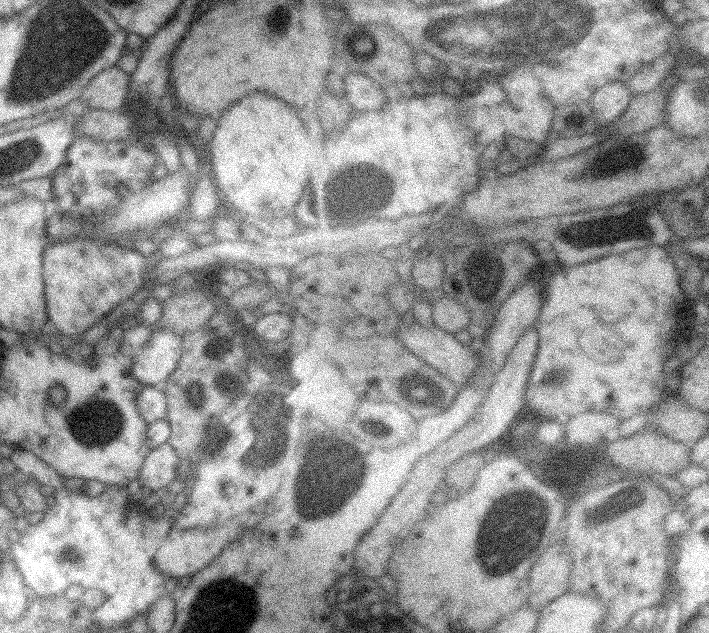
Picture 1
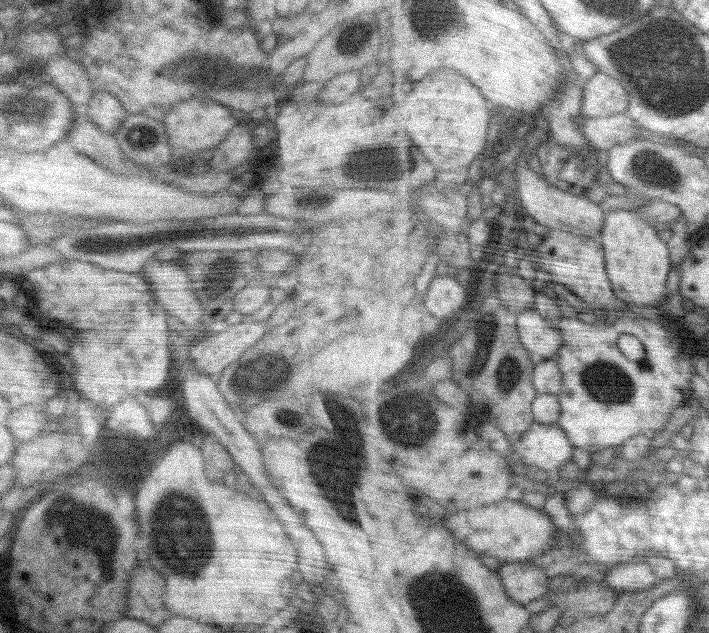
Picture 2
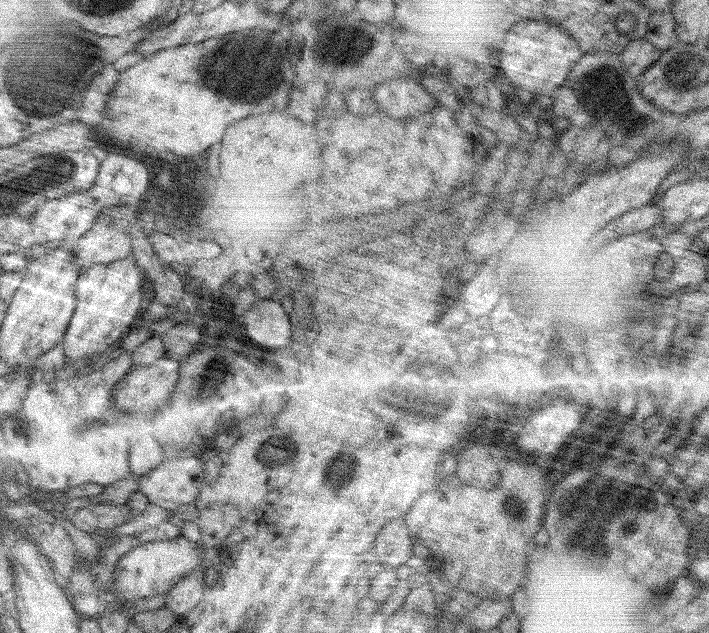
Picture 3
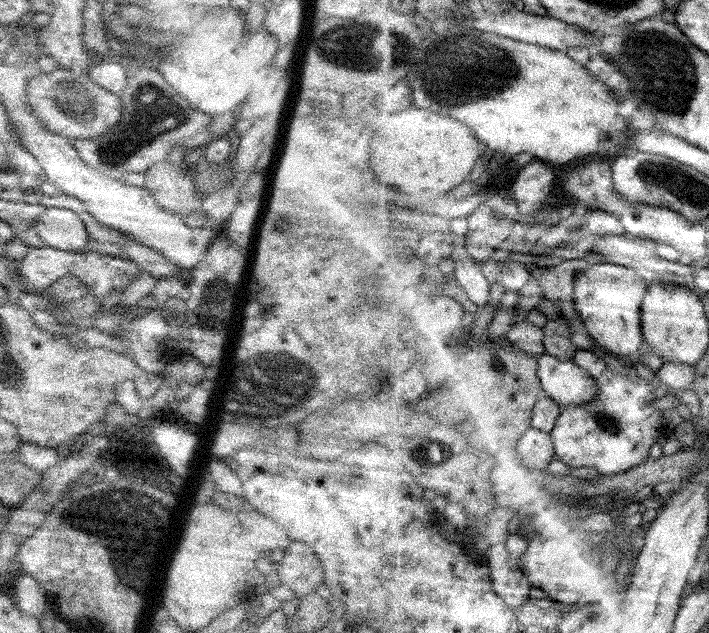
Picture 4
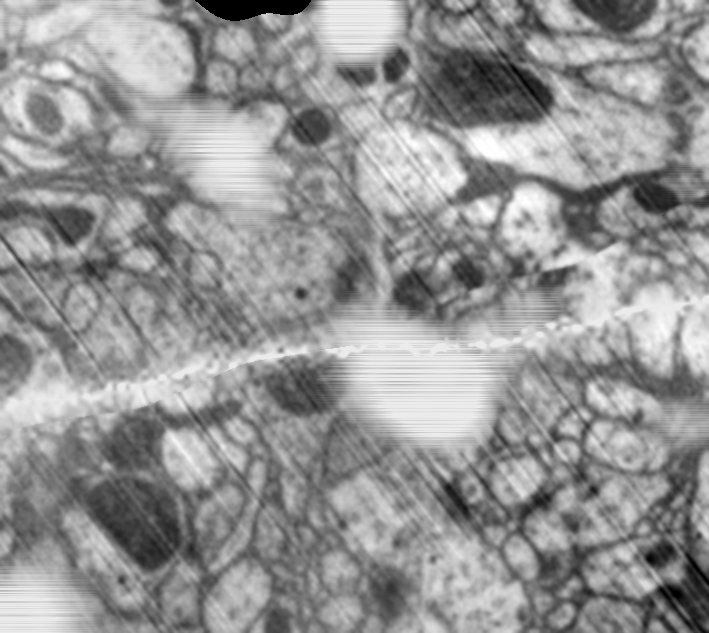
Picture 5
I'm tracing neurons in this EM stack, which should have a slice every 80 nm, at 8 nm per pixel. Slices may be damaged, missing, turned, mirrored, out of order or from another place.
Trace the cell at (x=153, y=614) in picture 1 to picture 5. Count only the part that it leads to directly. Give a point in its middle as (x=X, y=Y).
(x=522, y=557)

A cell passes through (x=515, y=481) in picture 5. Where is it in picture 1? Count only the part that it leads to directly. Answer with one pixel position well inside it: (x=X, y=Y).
(x=158, y=468)

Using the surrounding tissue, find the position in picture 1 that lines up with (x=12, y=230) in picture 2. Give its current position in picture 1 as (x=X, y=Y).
(x=692, y=214)

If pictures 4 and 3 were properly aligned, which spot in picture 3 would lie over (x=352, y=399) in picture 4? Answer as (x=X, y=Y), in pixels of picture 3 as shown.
(x=340, y=396)

